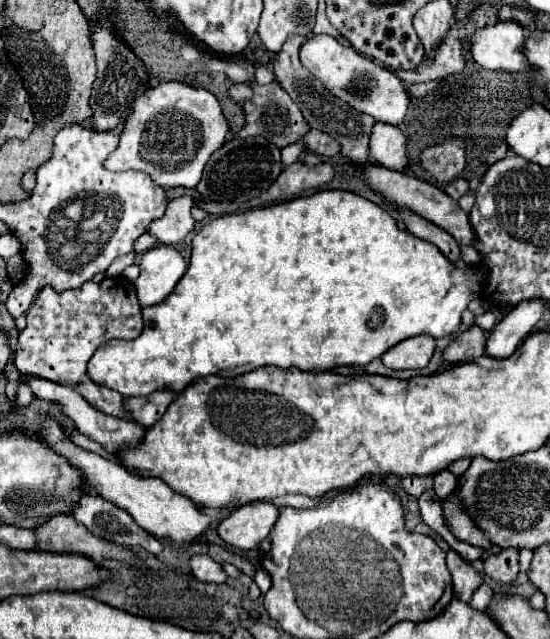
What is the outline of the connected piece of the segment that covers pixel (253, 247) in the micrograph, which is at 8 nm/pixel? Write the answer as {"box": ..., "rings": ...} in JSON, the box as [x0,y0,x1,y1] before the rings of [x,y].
{"box":[87,190,489,398],"rings":[[[323,190],[275,206],[215,218],[193,236],[191,244],[193,250],[191,250],[189,268],[181,278],[181,282],[177,284],[177,290],[161,306],[143,310],[143,324],[145,324],[143,332],[135,340],[107,342],[105,346],[101,346],[101,350],[97,350],[97,354],[93,354],[93,358],[87,364],[87,372],[95,384],[117,390],[119,394],[129,398],[129,396],[147,396],[165,386],[173,388],[175,392],[181,392],[189,382],[201,376],[219,374],[219,376],[234,378],[239,374],[251,372],[259,366],[281,366],[281,368],[295,366],[299,370],[331,370],[337,366],[365,366],[375,358],[383,356],[389,348],[393,348],[405,338],[419,336],[419,334],[429,334],[433,338],[447,338],[457,334],[461,328],[461,314],[467,310],[471,300],[481,298],[485,276],[489,274],[483,266],[455,268],[455,264],[449,262],[441,254],[441,250],[437,250],[437,246],[421,238],[415,238],[407,230],[401,230],[397,226],[397,220],[389,212],[347,190]]]}

